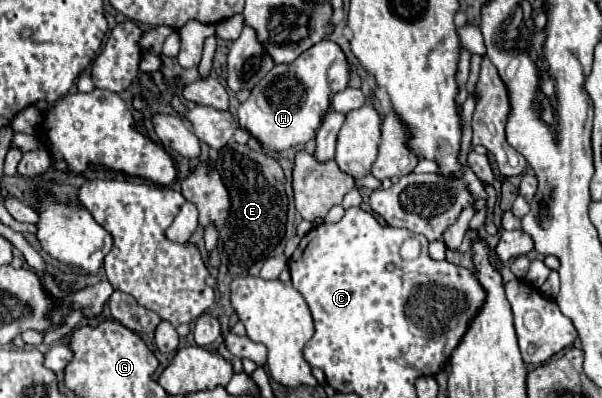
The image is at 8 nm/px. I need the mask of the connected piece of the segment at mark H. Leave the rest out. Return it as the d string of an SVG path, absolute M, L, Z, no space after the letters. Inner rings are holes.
M329 39L313 45L309 51L305 51L299 59L295 59L291 65L275 65L251 91L249 99L245 103L239 105L237 109L237 121L241 125L241 129L249 131L261 145L265 151L275 151L275 153L283 153L287 149L305 145L307 141L315 139L315 133L325 117L325 113L329 111L331 105L331 95L335 95L337 91L343 91L347 87L349 81L349 63L341 51L341 47Z

